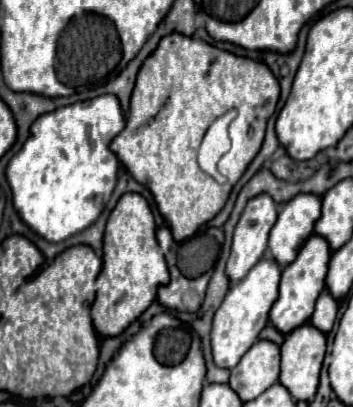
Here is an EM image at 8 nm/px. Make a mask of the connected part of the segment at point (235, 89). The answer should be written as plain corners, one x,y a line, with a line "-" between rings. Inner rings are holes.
172,33
146,59
136,79
126,127
112,139
110,149
128,173
150,189
178,243
214,219
234,187
234,183
216,183
198,167
196,155
206,129
216,117
236,109
236,129
246,129
246,147
252,147
254,159
262,147
268,115
272,117
278,97
280,85
264,63
236,57
194,37
-
210,83
222,85
210,87

